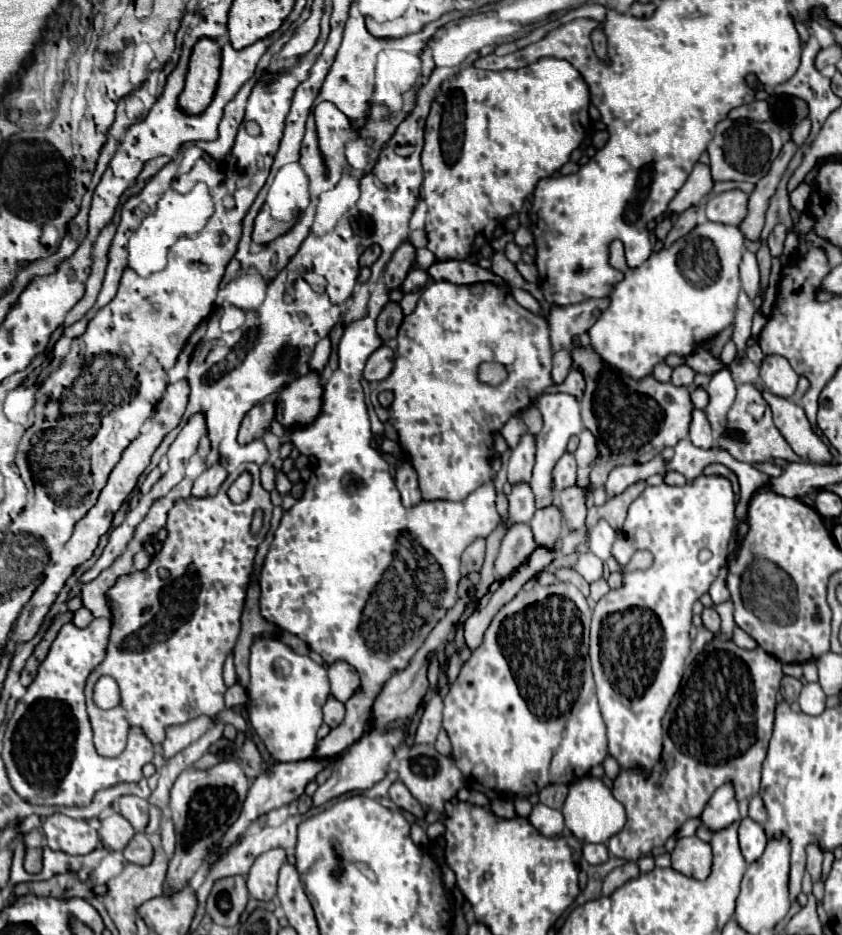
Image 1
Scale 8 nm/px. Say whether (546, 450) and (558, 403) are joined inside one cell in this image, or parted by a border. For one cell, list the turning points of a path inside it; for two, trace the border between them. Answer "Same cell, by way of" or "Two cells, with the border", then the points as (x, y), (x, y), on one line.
Same cell, by way of (557, 425)

